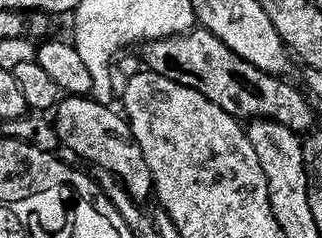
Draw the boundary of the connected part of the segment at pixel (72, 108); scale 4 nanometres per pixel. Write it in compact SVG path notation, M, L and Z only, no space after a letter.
M66 96L59 101L52 125L58 132L59 143L91 167L99 166L112 176L134 197L139 204L146 204L154 194L154 177L144 160L144 152L134 142L130 124L114 108L95 102L90 96Z

